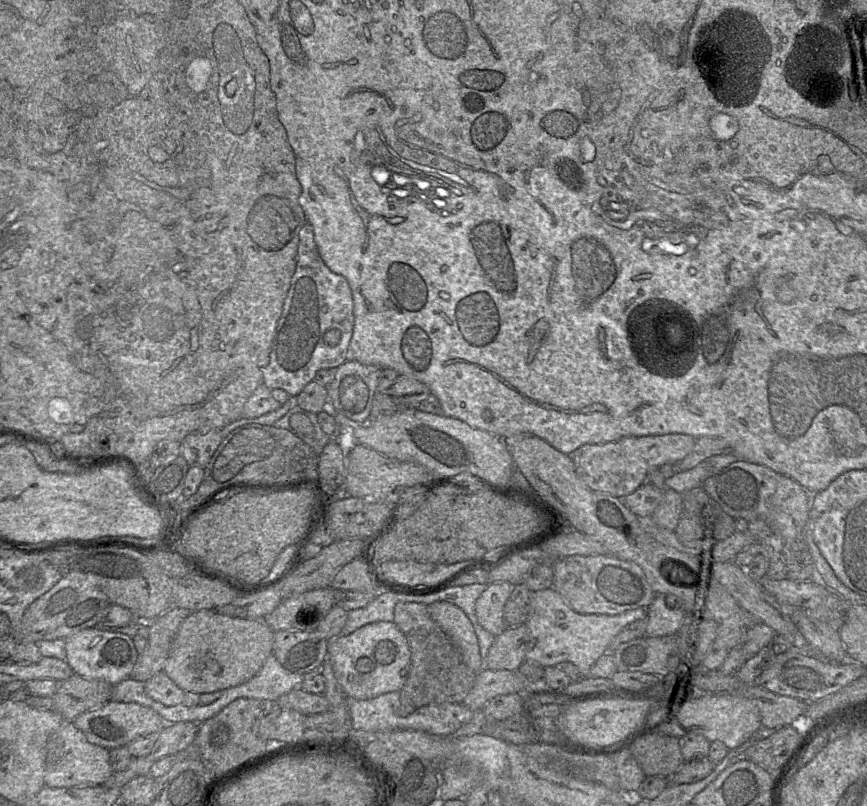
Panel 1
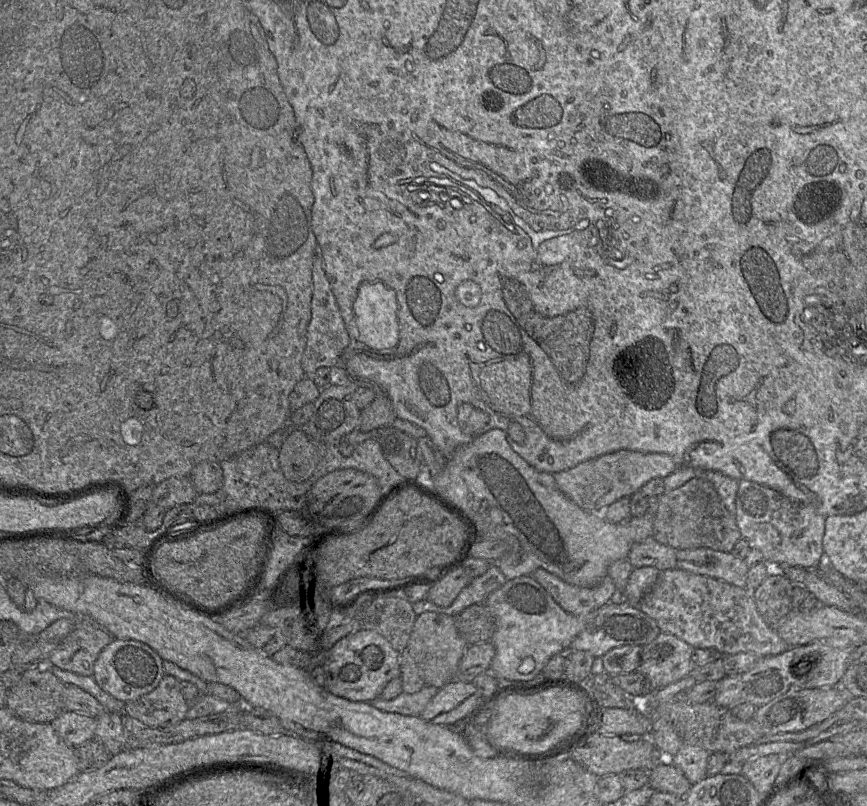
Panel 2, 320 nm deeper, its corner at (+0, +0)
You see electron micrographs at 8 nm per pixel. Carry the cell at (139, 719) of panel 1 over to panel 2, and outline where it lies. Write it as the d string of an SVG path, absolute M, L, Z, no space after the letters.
M63 711L51 723L57 734L75 748L95 738L96 718L78 712Z

